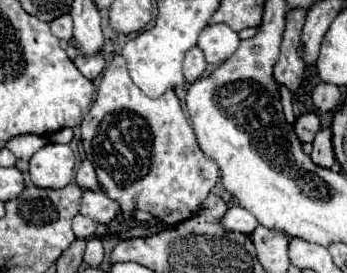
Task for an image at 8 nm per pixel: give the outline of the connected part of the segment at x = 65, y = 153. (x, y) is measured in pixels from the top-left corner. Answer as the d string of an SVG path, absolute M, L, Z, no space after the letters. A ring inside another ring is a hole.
M49 143L29 159L29 175L37 187L59 189L71 183L75 157L69 145Z

